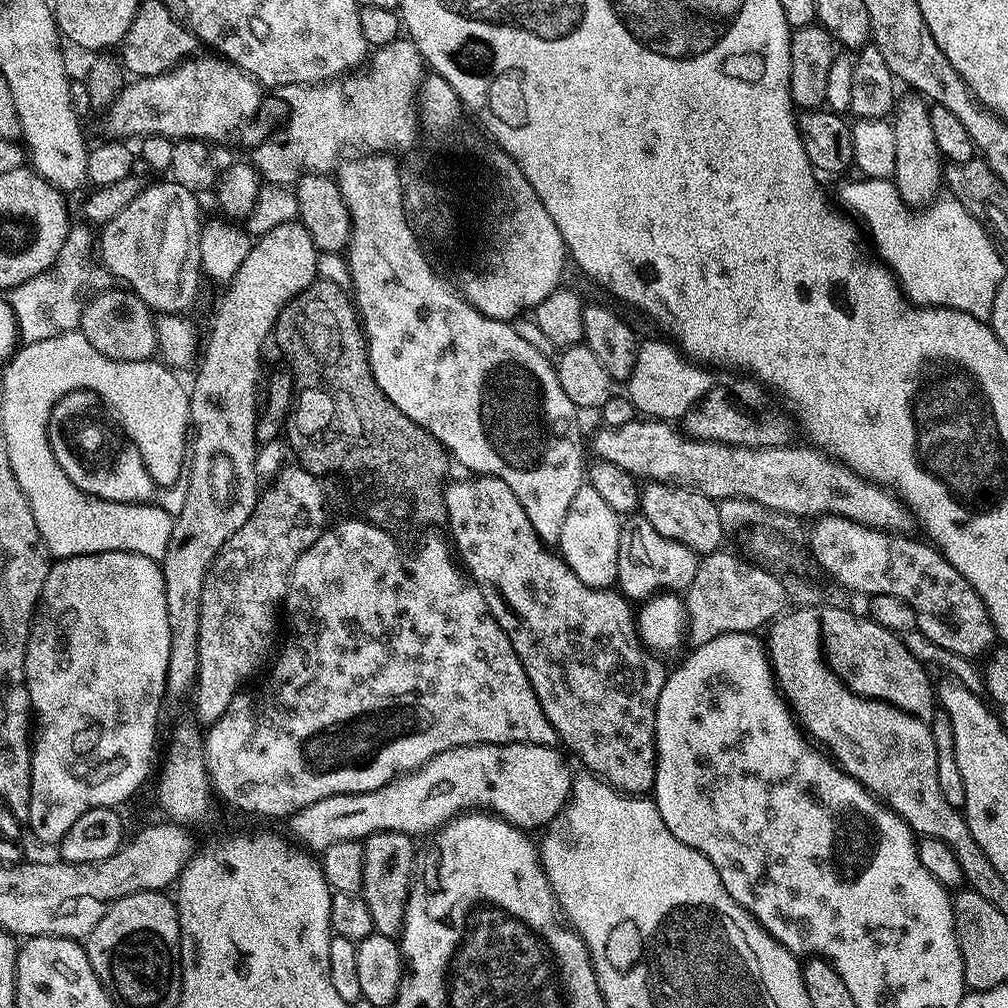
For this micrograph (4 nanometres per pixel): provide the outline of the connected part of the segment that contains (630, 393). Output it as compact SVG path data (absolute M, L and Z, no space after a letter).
M643 339L639 343L637 360L626 383L626 394L637 411L670 410L683 402L684 394L704 395L716 382L709 367L688 359L675 345L666 342Z

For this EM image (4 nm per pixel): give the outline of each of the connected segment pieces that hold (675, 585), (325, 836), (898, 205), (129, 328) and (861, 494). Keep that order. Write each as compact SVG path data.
M633 514L621 523L616 584L629 601L643 602L664 592L683 593L694 582L699 565L698 553L682 546L682 542L662 538L644 516Z
M471 744L451 748L433 760L428 760L421 768L397 775L396 779L378 790L334 794L318 802L310 802L310 806L291 813L287 831L301 848L319 854L326 850L326 846L334 846L334 842L362 842L375 832L405 832L410 837L419 838L427 832L435 833L455 816L473 810L501 816L516 828L543 829L555 820L572 794L573 769L568 769L568 764L564 761L565 753L555 752L556 750L547 744Z
M855 179L841 186L839 207L863 225L867 239L869 236L873 246L876 247L875 255L879 257L884 267L892 271L892 275L900 284L901 292L912 301L913 305L921 308L953 308L962 310L968 316L987 321L992 314L998 286L1006 274L1006 266L983 223L972 216L970 210L966 210L966 206L962 206L962 202L958 202L950 194L941 195L927 208L913 210L900 197L891 179Z
M111 286L104 292L98 293L84 307L81 314L78 331L98 350L98 354L106 354L106 358L111 360L121 360L122 362L138 362L139 360L151 360L157 355L156 337L157 317L142 298L138 298L135 292L124 286Z
M635 418L621 428L598 427L596 437L590 440L590 452L593 457L614 462L614 466L622 466L631 476L644 482L662 484L679 484L685 488L693 488L696 492L706 494L710 499L721 502L728 499L752 500L772 512L785 512L788 516L845 516L859 524L877 528L883 532L911 533L914 528L914 517L899 496L889 489L872 483L842 463L841 460L820 451L815 446L808 448L743 448L719 444L709 440L695 440L685 434L679 427L671 428L660 420L642 420Z

